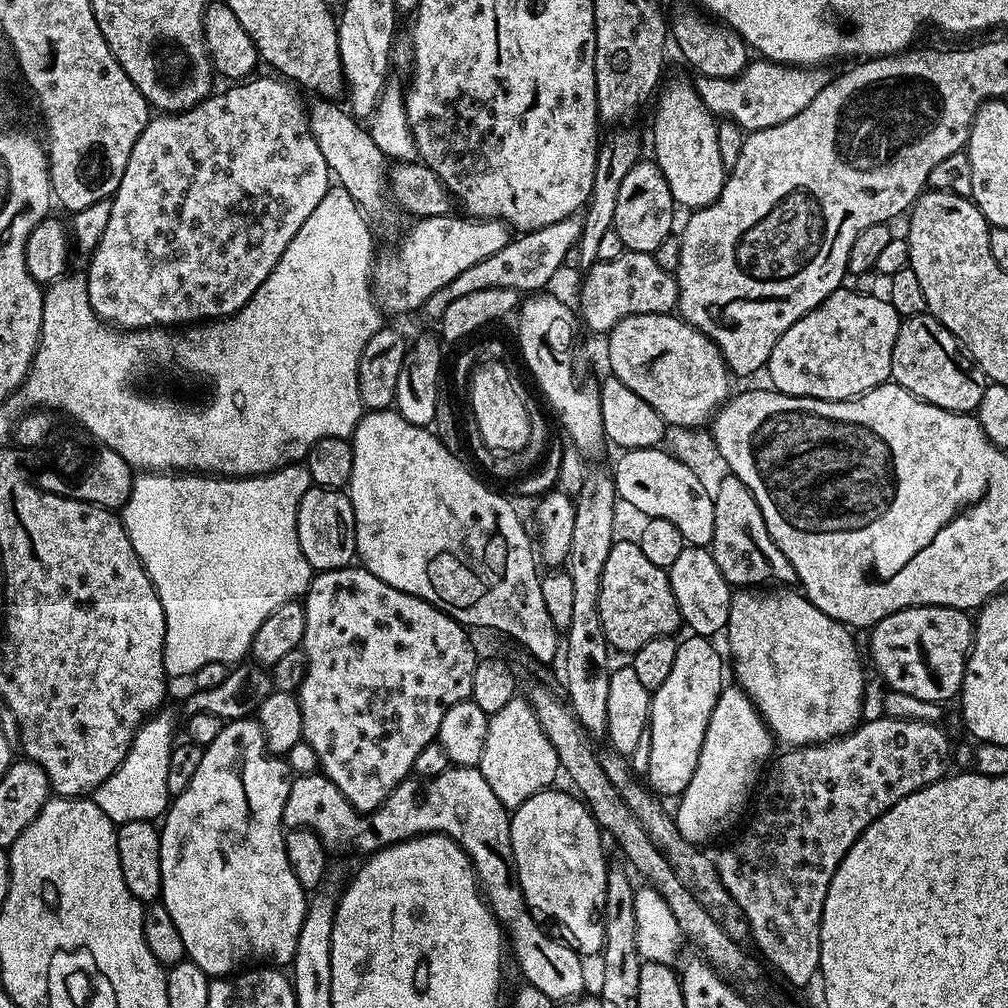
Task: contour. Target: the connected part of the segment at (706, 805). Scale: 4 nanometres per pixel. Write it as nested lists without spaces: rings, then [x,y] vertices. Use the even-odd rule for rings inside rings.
[[[739,686],[721,688],[720,697],[718,702],[714,702],[714,710],[706,726],[706,738],[702,738],[702,750],[698,754],[694,778],[690,778],[686,790],[678,797],[680,805],[674,808],[676,825],[682,838],[691,844],[704,846],[707,840],[741,823],[761,783],[762,773],[773,759],[772,744],[772,732],[768,729],[768,723],[760,717],[752,699]]]

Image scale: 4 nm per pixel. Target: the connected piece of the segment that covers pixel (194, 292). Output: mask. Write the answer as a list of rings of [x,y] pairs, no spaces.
[[[267,75],[233,83],[225,92],[217,91],[185,112],[156,114],[149,119],[130,152],[130,162],[126,162],[126,174],[122,174],[116,195],[111,197],[110,222],[106,222],[102,242],[90,254],[92,262],[86,271],[88,297],[94,314],[101,320],[121,330],[139,330],[188,326],[193,322],[211,322],[232,316],[242,310],[258,286],[266,282],[270,270],[274,270],[278,258],[282,258],[282,250],[290,246],[294,234],[302,230],[302,222],[306,222],[314,206],[322,202],[330,187],[330,173],[326,158],[322,158],[322,150],[318,150],[318,142],[314,142],[314,134],[308,125],[305,101],[300,101],[301,93],[289,81]]]

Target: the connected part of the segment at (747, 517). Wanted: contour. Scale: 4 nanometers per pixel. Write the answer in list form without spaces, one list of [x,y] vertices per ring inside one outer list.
[[[728,474],[717,488],[714,488],[714,538],[710,551],[714,562],[718,562],[718,570],[733,586],[760,586],[765,583],[764,576],[773,576],[773,581],[784,586],[797,583],[794,566],[778,550],[778,546],[770,538],[764,525],[762,510],[750,494],[750,490],[738,477]]]

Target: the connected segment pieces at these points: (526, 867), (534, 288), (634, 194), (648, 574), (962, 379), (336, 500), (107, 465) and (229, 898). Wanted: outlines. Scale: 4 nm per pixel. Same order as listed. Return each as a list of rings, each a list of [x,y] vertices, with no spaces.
[[[555,787],[545,788],[527,798],[510,816],[510,846],[514,850],[516,876],[529,909],[541,917],[549,916],[560,923],[567,943],[571,944],[581,957],[589,958],[604,947],[604,926],[598,919],[607,888],[607,874],[610,860],[604,857],[602,829],[592,817],[587,803],[579,795],[555,792]]]
[[[574,215],[562,218],[562,222],[550,222],[550,226],[542,226],[533,232],[513,235],[508,244],[502,246],[502,250],[498,250],[498,254],[490,254],[490,258],[482,258],[482,262],[474,262],[474,266],[462,270],[462,274],[458,274],[458,278],[454,278],[454,282],[442,286],[442,290],[434,290],[434,294],[430,294],[430,298],[426,298],[422,315],[426,319],[432,320],[432,322],[439,322],[446,310],[446,306],[450,302],[454,302],[454,298],[466,298],[466,294],[474,294],[478,290],[509,288],[521,294],[536,294],[547,289],[544,287],[555,278],[556,271],[560,272],[563,269],[563,259],[566,253],[571,247],[579,245],[583,226],[583,219],[579,215]]]
[[[641,158],[632,167],[630,174],[622,178],[622,186],[618,189],[618,206],[614,206],[612,227],[618,238],[622,238],[627,251],[654,254],[665,238],[673,235],[672,208],[674,209],[674,201],[662,170],[651,159]]]
[[[632,538],[630,540],[617,539],[606,558],[606,566],[602,566],[602,586],[598,594],[598,610],[609,649],[616,651],[617,648],[618,651],[625,652],[625,654],[636,652],[642,645],[654,638],[672,636],[682,628],[678,602],[674,598],[674,590],[668,581],[667,571],[648,562],[637,541]]]
[[[927,314],[901,319],[898,338],[894,342],[891,379],[906,390],[910,390],[910,394],[914,394],[919,400],[930,402],[942,410],[969,414],[975,413],[977,406],[982,402],[982,394],[986,387],[984,372],[961,348],[954,334],[950,334],[950,330],[942,326],[942,322],[938,322],[933,316]]]
[[[315,486],[306,490],[298,506],[296,529],[298,546],[302,546],[302,554],[306,554],[306,562],[310,562],[310,566],[316,572],[346,568],[353,563],[356,556],[356,523],[352,503],[343,491]]]
[[[59,411],[28,412],[16,426],[14,440],[24,448],[33,448],[27,463],[36,467],[34,479],[44,492],[53,492],[87,504],[97,504],[99,508],[109,510],[123,509],[130,498],[134,469],[128,464],[126,457],[110,450],[110,446],[97,440],[93,433],[86,431],[79,423],[65,418]]]
[[[254,718],[247,720],[229,719],[225,723],[222,734],[218,734],[218,738],[214,738],[214,742],[210,742],[204,748],[202,754],[202,763],[198,765],[198,770],[194,774],[194,778],[190,782],[190,786],[186,786],[186,790],[182,790],[182,794],[178,794],[167,807],[167,811],[162,816],[162,827],[160,828],[160,861],[162,862],[162,902],[166,906],[166,910],[170,910],[170,918],[174,918],[174,926],[178,926],[178,934],[182,934],[182,946],[187,959],[193,960],[198,966],[202,966],[202,970],[209,978],[219,978],[222,976],[231,976],[241,970],[247,969],[249,966],[288,966],[291,965],[294,958],[294,946],[298,946],[298,933],[302,931],[302,922],[306,918],[306,910],[308,909],[308,896],[306,889],[298,882],[298,878],[294,878],[294,870],[290,870],[290,862],[286,858],[286,846],[284,845],[284,807],[286,806],[286,798],[290,794],[290,786],[292,785],[293,777],[290,775],[287,759],[281,758],[279,755],[269,752],[264,735],[260,729],[260,723]]]

